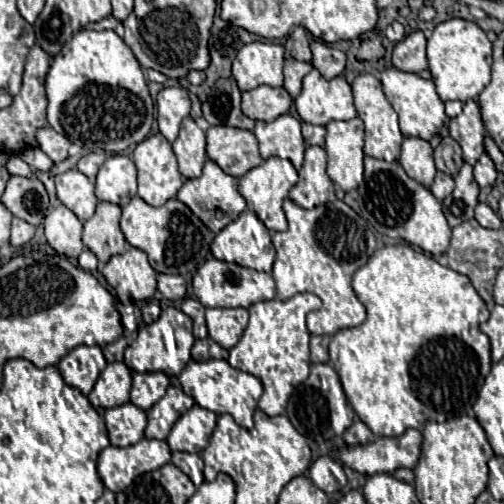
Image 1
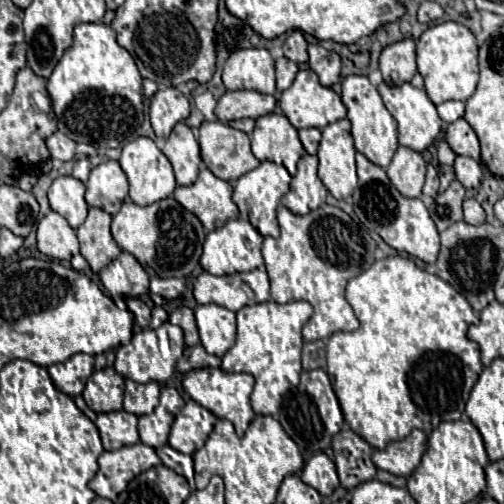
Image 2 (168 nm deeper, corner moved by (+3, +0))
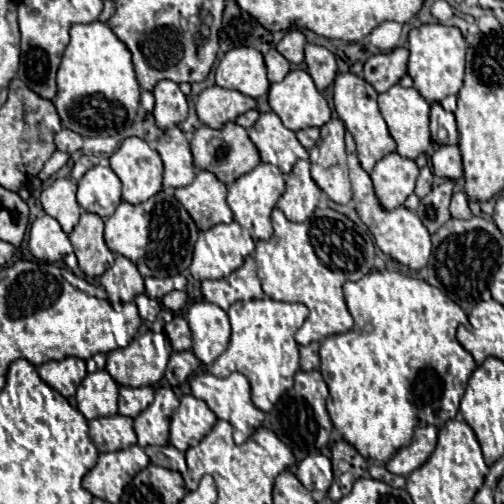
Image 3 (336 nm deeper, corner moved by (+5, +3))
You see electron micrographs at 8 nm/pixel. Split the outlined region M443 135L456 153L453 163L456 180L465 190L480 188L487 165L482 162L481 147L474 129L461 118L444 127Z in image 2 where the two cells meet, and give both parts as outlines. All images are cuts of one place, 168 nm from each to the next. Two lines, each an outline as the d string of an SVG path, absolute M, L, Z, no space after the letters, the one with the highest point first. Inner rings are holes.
M458 119L451 125L444 127L443 135L456 156L471 157L471 159L478 161L483 169L487 168L486 163L482 162L479 139L466 119Z
M456 156L453 167L456 180L462 183L465 190L480 188L485 169L478 161L467 156Z

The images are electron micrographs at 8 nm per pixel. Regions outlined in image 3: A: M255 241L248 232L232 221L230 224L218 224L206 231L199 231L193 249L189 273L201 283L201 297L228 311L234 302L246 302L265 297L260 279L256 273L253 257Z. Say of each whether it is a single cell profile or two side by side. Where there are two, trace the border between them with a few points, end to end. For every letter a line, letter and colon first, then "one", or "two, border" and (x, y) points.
A: two, border (252, 255), (248, 255), (238, 267), (227, 275), (217, 279), (204, 279), (200, 282)

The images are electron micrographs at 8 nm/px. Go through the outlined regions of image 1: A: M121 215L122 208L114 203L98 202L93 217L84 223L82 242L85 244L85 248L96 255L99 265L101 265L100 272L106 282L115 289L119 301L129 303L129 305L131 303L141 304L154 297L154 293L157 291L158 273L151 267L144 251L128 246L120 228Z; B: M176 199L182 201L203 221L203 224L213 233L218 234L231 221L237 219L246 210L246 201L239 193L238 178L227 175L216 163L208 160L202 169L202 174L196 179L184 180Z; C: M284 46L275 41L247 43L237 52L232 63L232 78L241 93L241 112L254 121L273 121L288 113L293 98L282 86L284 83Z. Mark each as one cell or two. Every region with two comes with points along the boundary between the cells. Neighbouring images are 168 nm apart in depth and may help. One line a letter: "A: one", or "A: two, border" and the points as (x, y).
A: two, border (128, 246), (122, 253), (114, 254), (101, 265)
B: one
C: two, border (281, 86), (260, 84), (242, 92)

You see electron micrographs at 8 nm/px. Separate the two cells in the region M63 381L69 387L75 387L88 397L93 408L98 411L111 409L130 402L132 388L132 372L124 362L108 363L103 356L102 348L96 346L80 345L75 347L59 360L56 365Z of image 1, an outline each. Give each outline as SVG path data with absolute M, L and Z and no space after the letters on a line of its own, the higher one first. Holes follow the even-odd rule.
M80 345L62 357L56 367L66 385L75 387L86 396L93 390L98 375L101 375L106 365L102 348Z
M113 362L98 375L93 390L86 397L95 410L104 411L130 402L131 388L131 370L124 362Z

